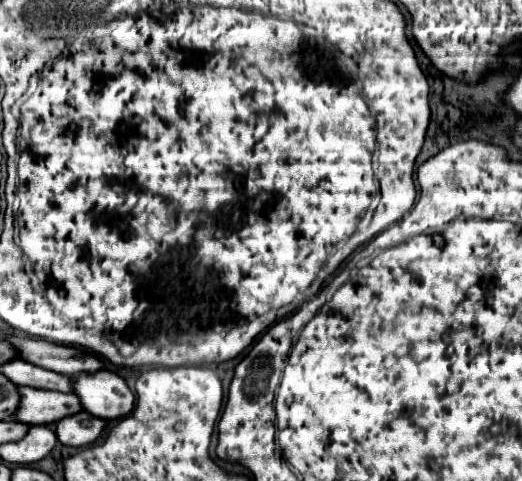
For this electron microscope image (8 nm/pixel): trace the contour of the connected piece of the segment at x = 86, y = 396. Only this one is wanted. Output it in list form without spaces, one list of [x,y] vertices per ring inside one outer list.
[[[110,370],[76,376],[74,394],[78,394],[86,412],[104,420],[124,418],[134,408],[132,390],[124,378]]]

